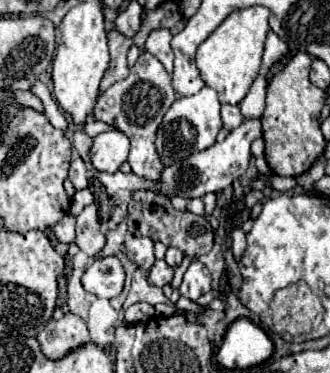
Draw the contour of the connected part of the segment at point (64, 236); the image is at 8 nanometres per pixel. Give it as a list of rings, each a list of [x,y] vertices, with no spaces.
[[[66,214],[66,216],[54,226],[54,236],[56,236],[60,242],[66,242],[66,244],[74,242],[74,236],[76,236],[74,224],[76,224],[76,218],[74,218],[72,214]]]

